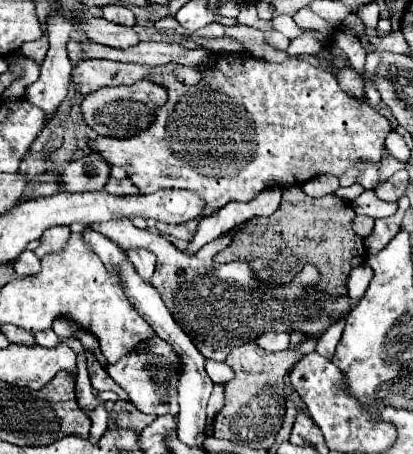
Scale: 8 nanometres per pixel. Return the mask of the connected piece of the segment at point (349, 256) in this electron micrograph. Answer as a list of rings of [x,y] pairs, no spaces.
[[[299,185],[285,187],[279,209],[269,217],[255,217],[241,225],[233,233],[231,243],[215,255],[215,261],[227,263],[235,259],[249,259],[259,263],[261,277],[267,281],[285,283],[299,271],[299,267],[313,263],[323,273],[323,289],[331,295],[347,295],[347,275],[353,267],[363,265],[367,251],[363,237],[351,229],[355,211],[349,201],[339,199],[335,193],[329,193],[321,199],[307,197]]]

